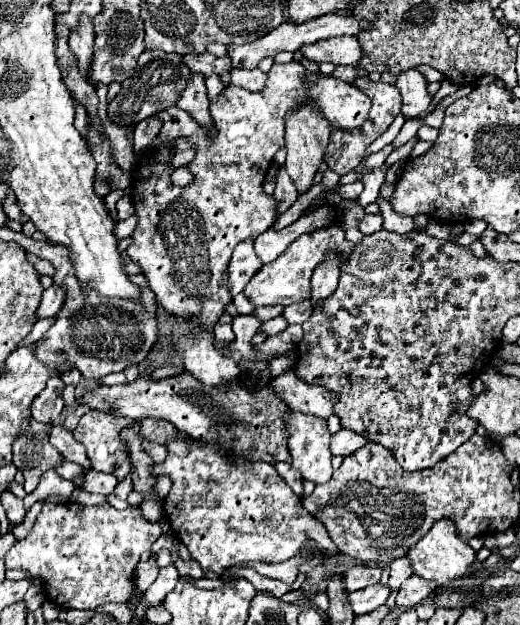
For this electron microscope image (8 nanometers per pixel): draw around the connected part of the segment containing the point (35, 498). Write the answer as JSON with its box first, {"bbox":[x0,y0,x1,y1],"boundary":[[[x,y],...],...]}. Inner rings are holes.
{"bbox":[23,470,75,510],"boundary":[[[49,470],[49,472],[45,472],[41,476],[41,482],[35,488],[35,492],[29,494],[23,502],[25,502],[25,508],[29,510],[35,502],[41,502],[41,500],[45,500],[51,494],[59,494],[59,496],[63,496],[67,500],[73,490],[75,490],[75,486],[71,484],[71,480],[63,480],[63,478],[57,476],[55,470]]]}

